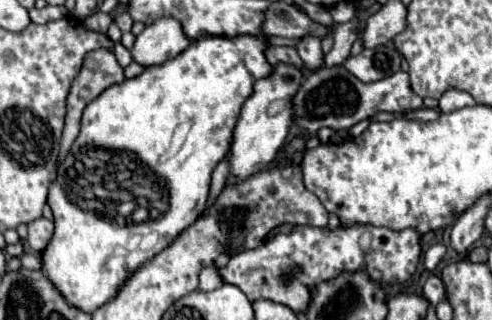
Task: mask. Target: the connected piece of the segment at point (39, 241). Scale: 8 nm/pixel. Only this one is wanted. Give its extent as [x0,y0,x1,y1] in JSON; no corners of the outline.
[27,217,53,253]

